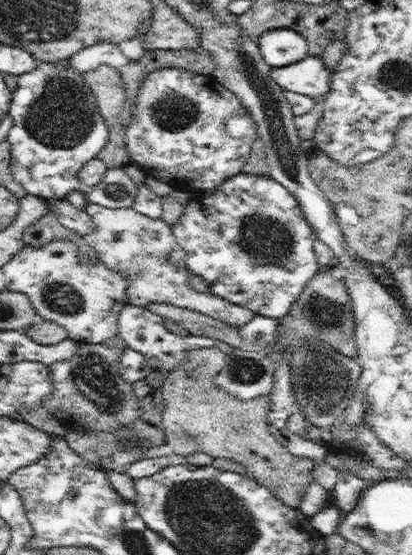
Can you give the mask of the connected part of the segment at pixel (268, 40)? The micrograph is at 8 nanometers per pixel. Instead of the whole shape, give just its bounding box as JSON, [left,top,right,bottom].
[257,28,309,67]

